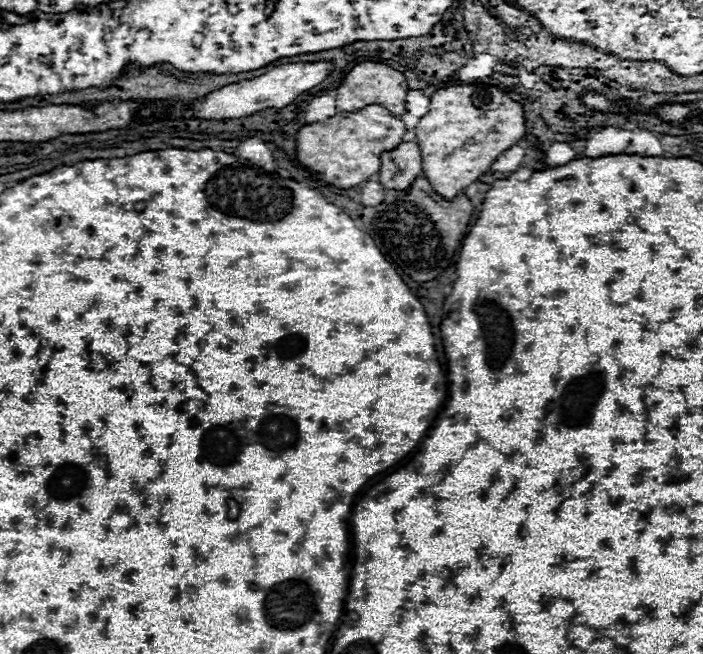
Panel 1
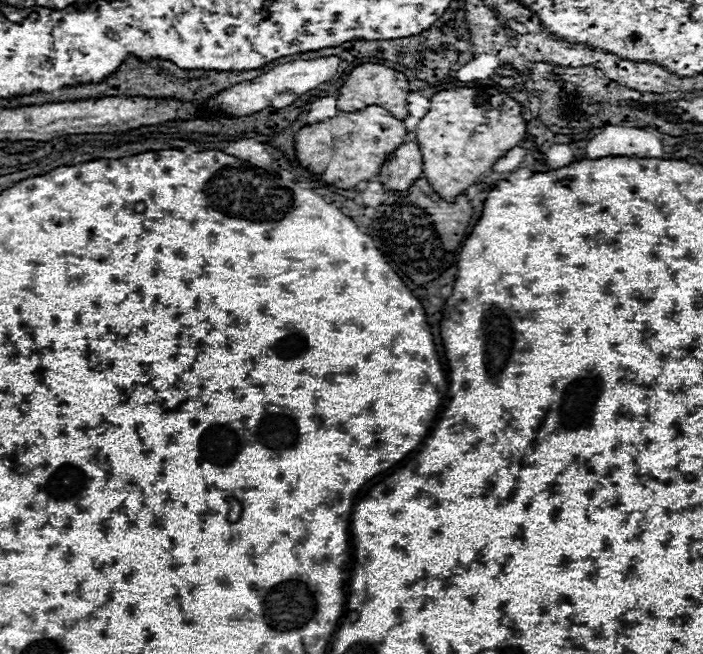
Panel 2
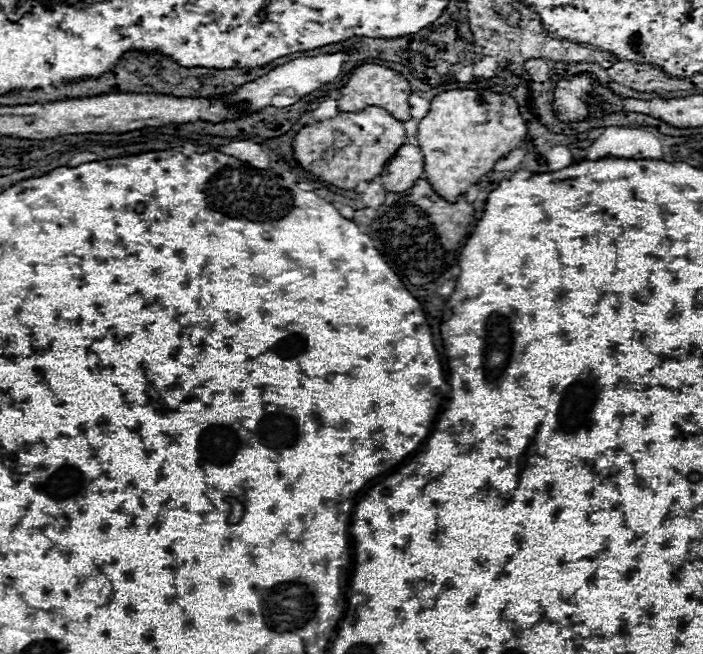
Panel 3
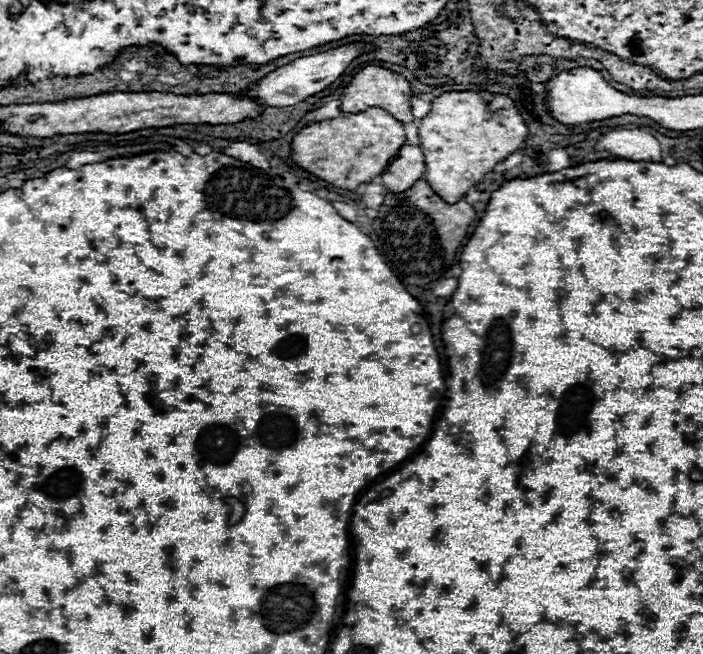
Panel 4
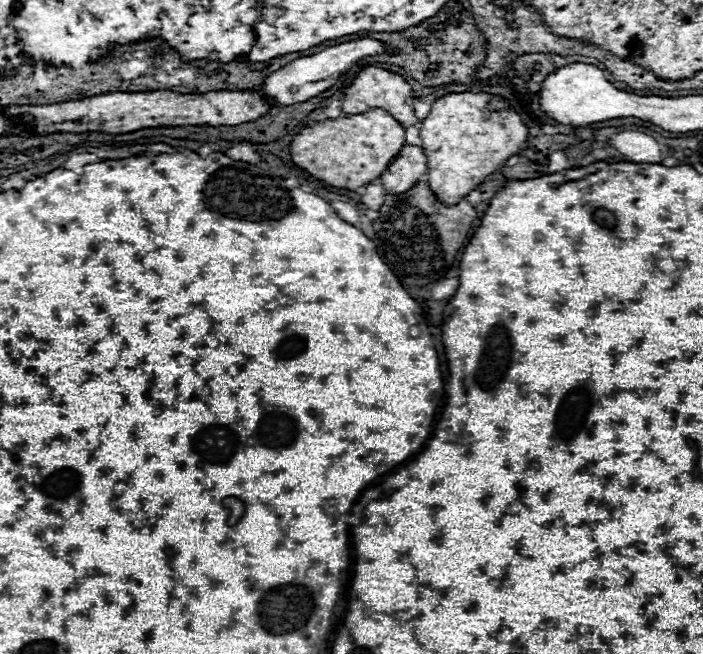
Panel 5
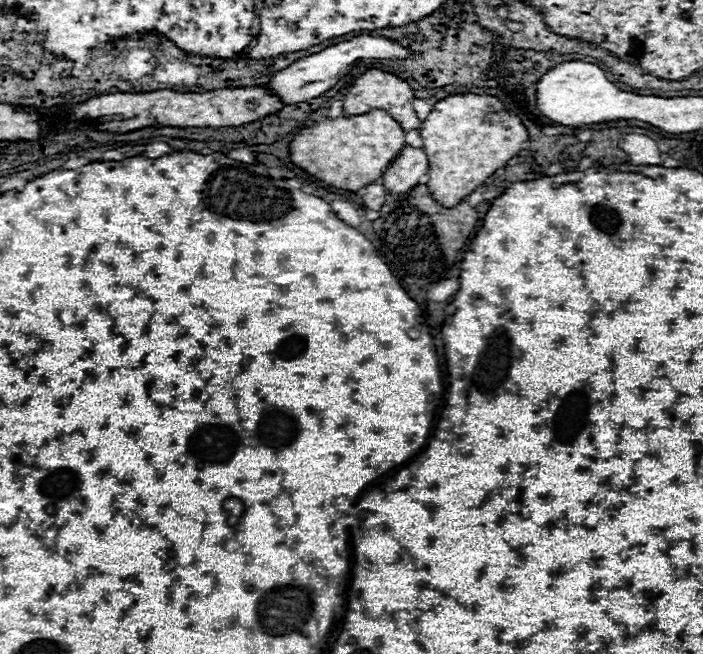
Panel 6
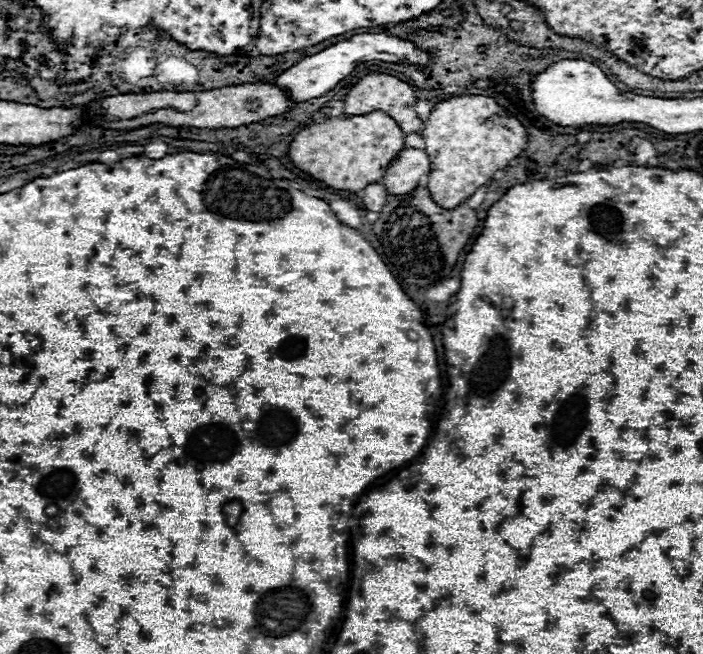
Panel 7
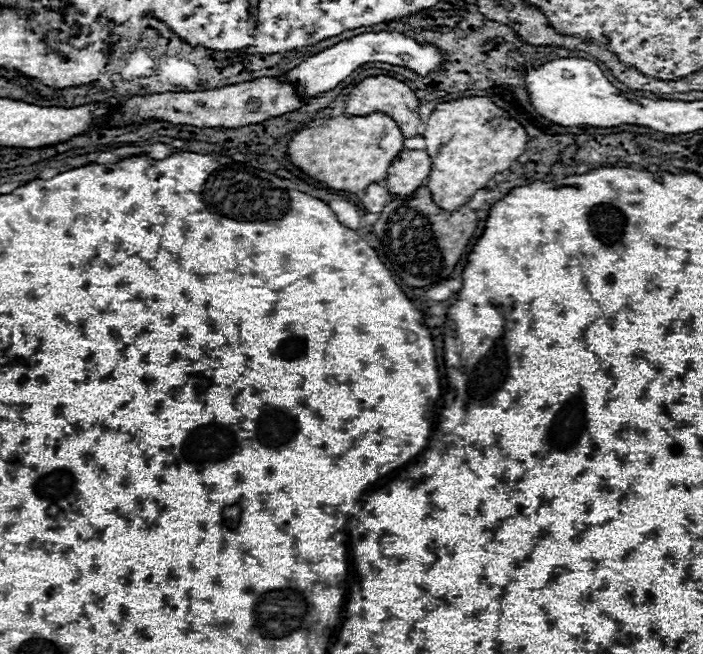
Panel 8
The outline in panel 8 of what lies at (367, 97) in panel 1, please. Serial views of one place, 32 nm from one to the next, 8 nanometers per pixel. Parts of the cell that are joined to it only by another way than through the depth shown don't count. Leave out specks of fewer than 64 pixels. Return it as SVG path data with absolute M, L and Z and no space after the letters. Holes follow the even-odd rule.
M368 76L360 84L356 84L352 88L352 92L346 96L346 114L366 116L372 112L384 112L398 122L398 126L406 138L420 134L420 130L424 126L418 112L416 112L416 106L418 106L418 98L416 98L414 90L392 76Z

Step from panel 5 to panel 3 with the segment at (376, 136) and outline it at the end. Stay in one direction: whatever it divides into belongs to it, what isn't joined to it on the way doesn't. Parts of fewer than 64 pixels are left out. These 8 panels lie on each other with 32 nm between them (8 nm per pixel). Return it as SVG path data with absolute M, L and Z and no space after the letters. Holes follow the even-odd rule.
M368 106L360 112L346 112L336 118L304 126L294 138L294 158L298 164L324 182L338 188L352 190L358 182L370 182L382 172L386 158L404 144L404 122L390 118L388 110L380 106Z

